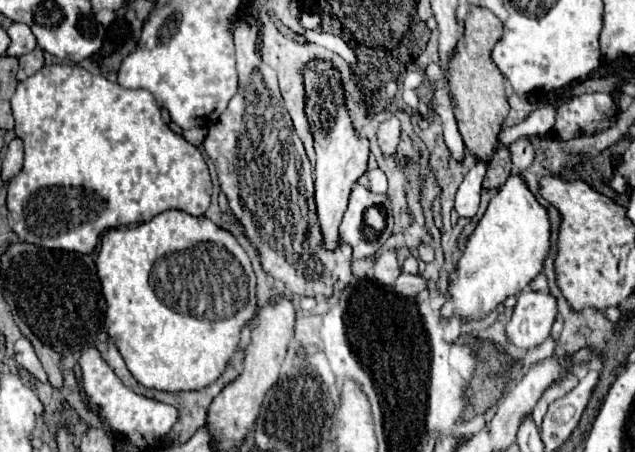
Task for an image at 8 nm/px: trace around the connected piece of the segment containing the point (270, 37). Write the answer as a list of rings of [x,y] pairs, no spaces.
[[[262,28],[260,30],[260,56],[262,60],[272,66],[276,72],[278,72],[278,80],[280,80],[280,92],[282,92],[282,98],[286,102],[286,108],[294,120],[294,128],[296,128],[296,134],[300,136],[300,140],[304,142],[304,136],[312,140],[312,132],[310,132],[310,124],[306,120],[306,98],[304,98],[304,76],[302,76],[302,68],[308,64],[308,62],[330,62],[334,70],[340,72],[340,82],[342,82],[342,88],[344,88],[344,100],[346,100],[346,108],[350,112],[350,118],[352,122],[356,122],[358,126],[358,132],[362,132],[364,136],[368,136],[368,130],[360,130],[360,122],[362,118],[366,116],[360,116],[360,100],[362,96],[360,94],[354,94],[354,84],[352,84],[352,72],[350,72],[350,66],[344,58],[340,58],[338,54],[322,48],[322,46],[316,46],[316,44],[308,44],[308,42],[296,42],[296,40],[290,40],[288,36],[284,36],[278,28]]]

